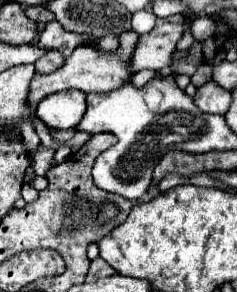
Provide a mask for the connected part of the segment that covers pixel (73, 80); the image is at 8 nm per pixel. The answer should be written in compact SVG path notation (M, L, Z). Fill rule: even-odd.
M125 32L119 36L119 46L117 50L113 50L111 54L109 52L99 52L95 50L93 46L77 46L73 50L73 54L65 60L65 64L51 72L51 74L35 74L33 78L33 86L31 86L31 92L29 92L29 104L31 104L31 110L35 114L35 106L41 98L53 94L53 92L61 92L61 90L71 90L71 88L77 88L77 90L83 90L85 94L89 92L109 92L109 90L117 90L121 88L125 82L131 80L131 66L129 66L129 60L131 60L131 54L137 46L137 40L139 40L139 34L137 32Z

